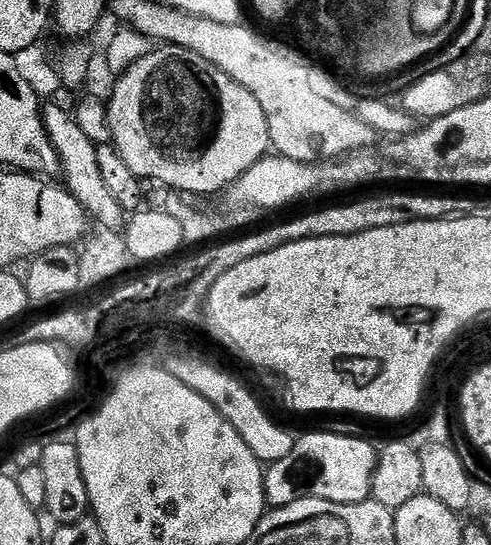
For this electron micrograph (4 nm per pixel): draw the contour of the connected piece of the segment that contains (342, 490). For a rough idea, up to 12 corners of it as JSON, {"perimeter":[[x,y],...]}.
{"perimeter":[[299,435],[266,468],[268,504],[371,498],[380,448]]}

